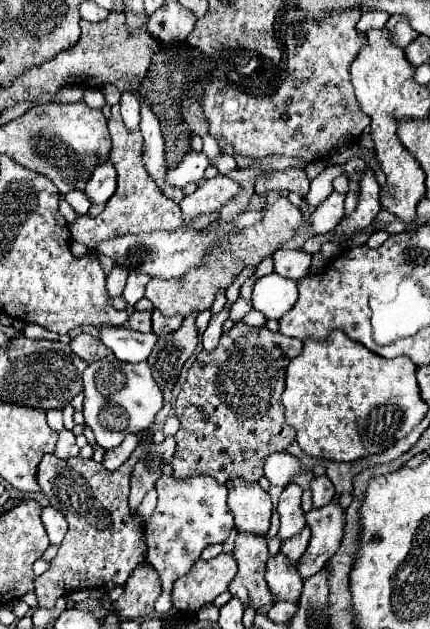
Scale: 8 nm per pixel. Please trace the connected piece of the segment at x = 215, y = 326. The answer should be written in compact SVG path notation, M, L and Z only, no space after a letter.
M223 309L221 315L215 315L215 317L209 321L209 327L207 327L207 331L203 333L203 337L201 337L201 343L203 343L203 349L205 349L205 351L213 351L213 349L217 347L219 335L221 335L221 325L225 323L227 317L229 317L229 311Z

